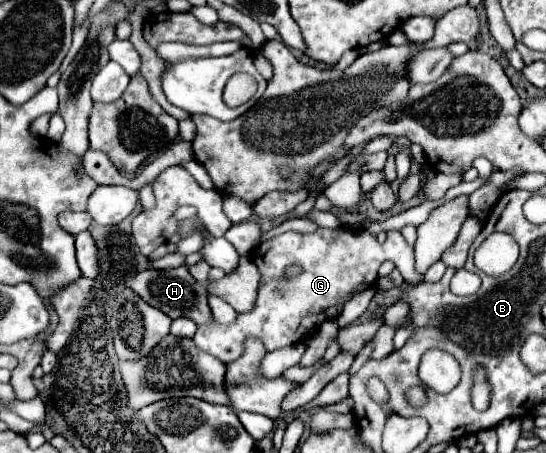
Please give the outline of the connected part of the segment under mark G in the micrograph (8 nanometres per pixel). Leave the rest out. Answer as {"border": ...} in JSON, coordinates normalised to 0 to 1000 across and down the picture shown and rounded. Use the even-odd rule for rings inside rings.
{"border":[[[582,503],[575,517],[524,512],[480,534],[465,552],[462,570],[480,605],[469,680],[458,693],[440,693],[425,720],[410,720],[396,706],[385,711],[385,720],[363,720],[352,746],[366,773],[396,786],[410,804],[421,804],[447,781],[447,755],[454,746],[473,746],[491,777],[549,755],[593,706],[615,702],[641,662],[637,653],[659,645],[667,614],[670,636],[678,636],[689,623],[692,592],[703,574],[718,574],[747,627],[773,623],[773,609],[766,609],[755,587],[755,547],[725,508],[711,512],[711,530],[703,539],[696,539],[670,508]],[[531,583],[549,583],[557,592],[546,609],[546,645],[535,645],[535,614],[520,614],[520,592]]]}

